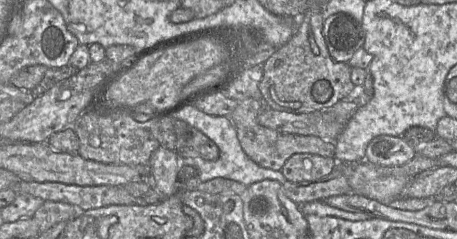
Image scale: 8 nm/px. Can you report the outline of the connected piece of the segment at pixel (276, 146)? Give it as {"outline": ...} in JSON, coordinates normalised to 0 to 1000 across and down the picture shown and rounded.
{"outline":[[[536,414],[521,423],[519,444],[501,485],[534,636],[567,695],[615,715],[624,678],[648,640],[678,640],[718,661],[731,657],[733,603],[729,586],[709,586],[685,565],[611,552],[569,523],[562,485],[578,448],[575,418]]]}

